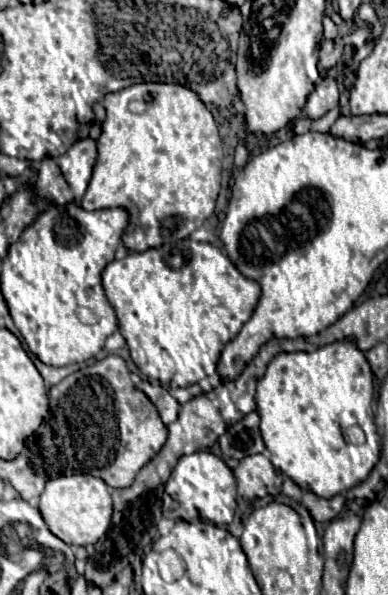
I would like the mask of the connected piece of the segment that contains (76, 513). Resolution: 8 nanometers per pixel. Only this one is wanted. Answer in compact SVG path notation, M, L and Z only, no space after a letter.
M90 474L58 476L46 482L38 508L54 536L58 536L66 544L86 546L96 544L106 534L112 518L112 496L106 482L96 476Z

